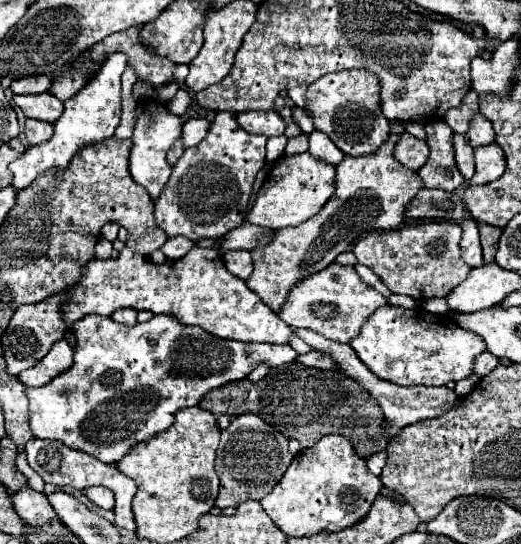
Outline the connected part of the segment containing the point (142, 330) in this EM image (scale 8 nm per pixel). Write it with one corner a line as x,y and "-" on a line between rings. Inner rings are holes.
90,314
76,320
72,330
76,334
74,366
40,388
26,386
26,396
30,400
30,430
36,438
60,440
66,446
92,454
106,464
118,462
134,444
150,440
158,432
170,428
174,414
180,408
196,406
210,390
232,380
246,378
260,364
266,364
268,368
282,368
298,358
298,352
288,344
278,346
224,340
198,326
180,324
174,316
166,314
158,314
148,322
136,322
134,326
114,322
110,316

